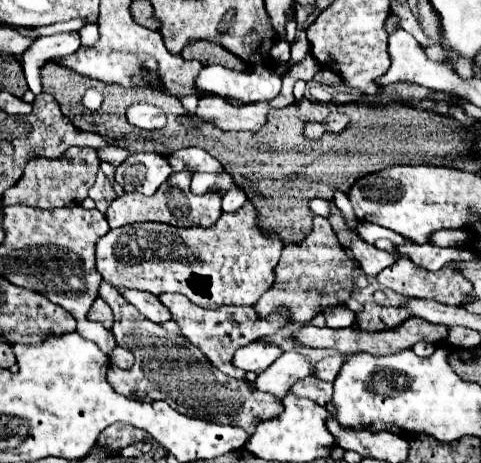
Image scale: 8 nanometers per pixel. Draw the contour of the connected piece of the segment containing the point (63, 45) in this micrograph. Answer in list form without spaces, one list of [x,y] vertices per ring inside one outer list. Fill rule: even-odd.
[[[70,31],[70,33],[56,33],[48,37],[38,37],[32,47],[28,47],[22,55],[22,69],[28,81],[28,87],[34,95],[42,91],[40,83],[40,69],[48,59],[54,57],[64,57],[72,55],[80,47],[80,33]]]

